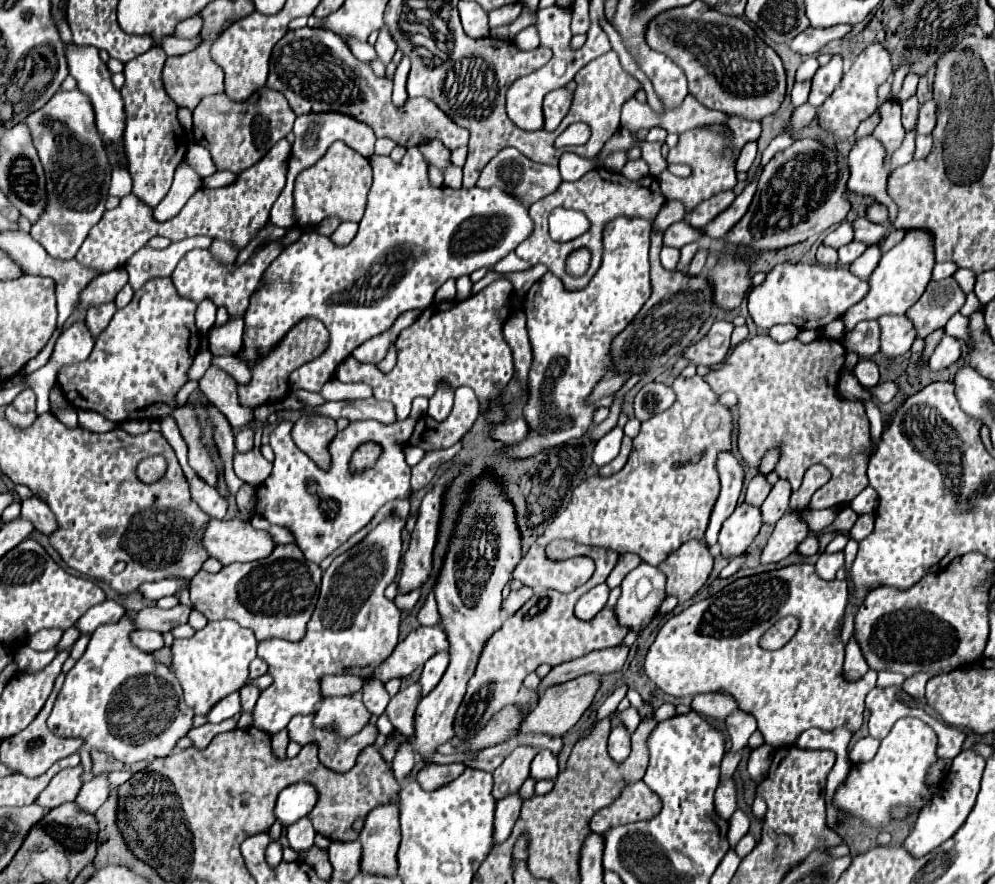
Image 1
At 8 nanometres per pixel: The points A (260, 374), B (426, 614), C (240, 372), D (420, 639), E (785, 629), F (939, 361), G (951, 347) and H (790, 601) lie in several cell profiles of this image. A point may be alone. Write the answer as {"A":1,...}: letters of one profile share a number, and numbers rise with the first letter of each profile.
{"A":1,"B":2,"C":3,"D":4,"E":5,"F":6,"G":6,"H":7}

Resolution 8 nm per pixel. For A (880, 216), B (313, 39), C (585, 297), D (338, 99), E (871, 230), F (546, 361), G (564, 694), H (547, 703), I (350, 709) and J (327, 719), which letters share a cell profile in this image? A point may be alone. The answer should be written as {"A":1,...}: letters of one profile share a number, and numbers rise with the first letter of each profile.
{"A":1,"B":2,"C":3,"D":2,"E":4,"F":3,"G":5,"H":5,"I":6,"J":6}

